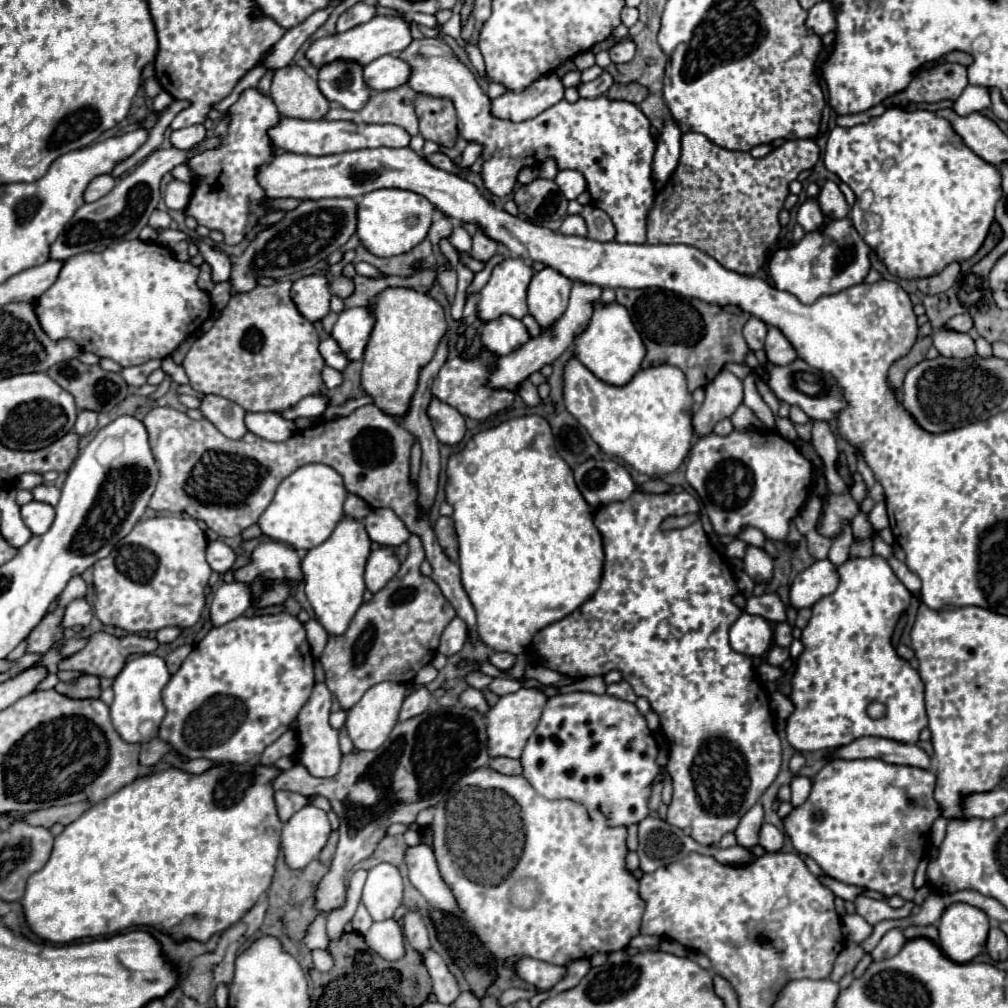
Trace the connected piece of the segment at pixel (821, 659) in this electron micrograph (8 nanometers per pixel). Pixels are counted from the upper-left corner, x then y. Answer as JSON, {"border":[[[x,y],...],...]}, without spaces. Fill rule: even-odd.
{"border":[[[872,555],[866,559],[850,559],[838,567],[840,583],[838,589],[822,597],[812,607],[812,617],[802,631],[804,651],[794,661],[796,669],[792,675],[790,701],[794,703],[794,713],[786,719],[786,739],[788,743],[804,751],[824,751],[848,745],[858,737],[884,737],[898,743],[918,743],[918,735],[928,727],[926,707],[924,707],[924,681],[918,671],[892,647],[892,633],[900,615],[908,609],[912,593],[894,575],[892,567],[884,557]],[[870,701],[886,703],[888,711],[882,719],[870,719],[866,715],[866,705]]]}

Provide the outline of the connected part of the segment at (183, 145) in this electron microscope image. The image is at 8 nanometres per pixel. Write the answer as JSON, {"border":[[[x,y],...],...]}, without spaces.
{"border":[[[192,125],[192,127],[172,131],[170,141],[176,149],[190,149],[190,147],[198,145],[204,137],[206,137],[206,127],[204,125]]]}

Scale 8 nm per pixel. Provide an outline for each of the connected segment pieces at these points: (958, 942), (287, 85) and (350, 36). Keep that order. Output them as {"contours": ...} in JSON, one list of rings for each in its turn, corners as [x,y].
{"contours":[[[[952,903],[942,913],[938,931],[942,953],[956,963],[970,963],[986,945],[988,917],[972,905]]],[[[288,65],[274,73],[270,97],[280,115],[294,119],[322,119],[330,107],[330,101],[320,93],[316,79],[306,75],[298,65]]],[[[374,17],[372,21],[368,23],[362,23],[350,31],[344,31],[344,33],[336,33],[336,35],[330,35],[330,37],[322,37],[322,39],[316,39],[308,51],[306,51],[306,59],[310,61],[310,65],[314,69],[320,69],[324,65],[330,65],[334,61],[354,61],[354,63],[360,63],[360,65],[366,65],[382,55],[396,55],[400,53],[402,49],[406,49],[412,41],[412,35],[408,31],[408,25],[400,19],[400,17]]]]}

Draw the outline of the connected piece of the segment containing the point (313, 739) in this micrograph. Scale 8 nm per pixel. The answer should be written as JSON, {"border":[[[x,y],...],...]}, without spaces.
{"border":[[[316,683],[312,697],[302,707],[302,711],[296,719],[298,763],[302,767],[306,767],[312,777],[318,777],[318,779],[334,777],[340,771],[340,761],[342,761],[342,753],[340,753],[340,745],[338,745],[340,731],[330,727],[330,721],[328,721],[330,719],[330,707],[332,707],[332,693],[328,691],[328,687],[324,683]]]}

